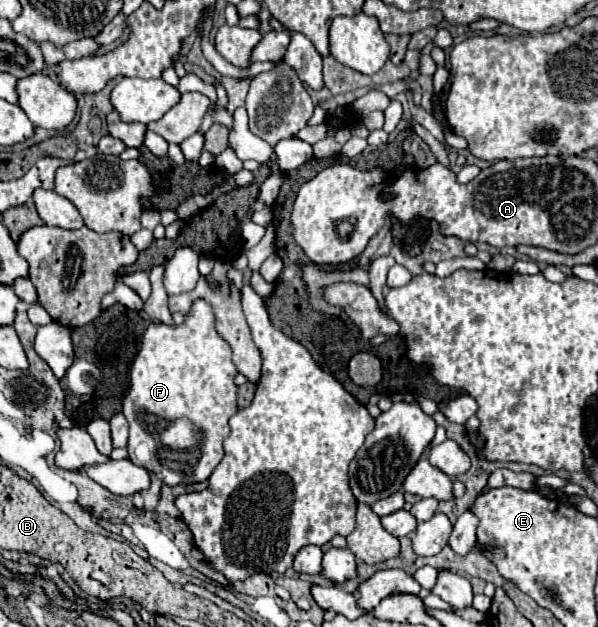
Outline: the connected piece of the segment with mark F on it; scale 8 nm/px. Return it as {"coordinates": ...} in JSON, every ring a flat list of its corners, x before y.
{"coordinates":[[194,302,190,314,184,324,166,326,166,324,150,324,142,350,138,352,132,372,130,372,130,392,126,394,122,406,124,416,130,424,130,440,128,452,130,460,138,466,146,466,152,474,156,474,164,484,194,484,210,478,214,468,224,458,222,442,230,434,228,420,236,414,236,394,238,388,234,384,234,376,238,374,232,364,230,346,222,338,218,338,214,330,214,314,208,302]]}

